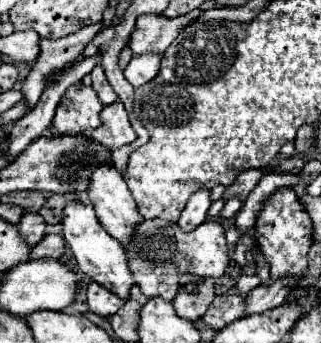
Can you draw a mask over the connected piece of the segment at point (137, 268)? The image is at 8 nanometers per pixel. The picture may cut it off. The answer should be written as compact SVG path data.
M144 220L134 234L134 242L126 250L130 258L130 270L134 274L140 290L152 298L160 296L166 302L172 302L178 292L178 282L182 274L196 274L202 278L222 278L226 268L230 266L228 242L224 236L224 228L218 222L204 222L194 232L186 234L178 224L162 222L162 220Z

